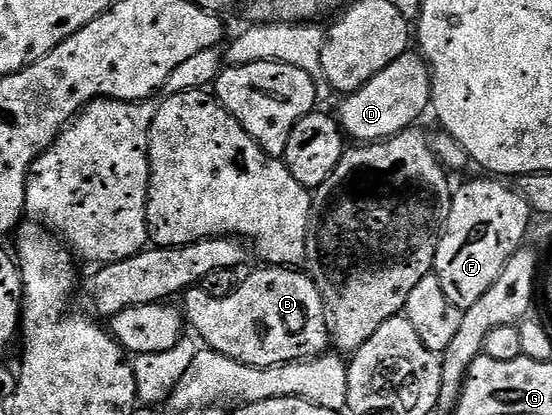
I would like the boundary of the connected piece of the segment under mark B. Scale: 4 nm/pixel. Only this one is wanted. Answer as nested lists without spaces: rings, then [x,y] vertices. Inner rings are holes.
[[[265,265],[260,269],[262,271],[253,271],[246,279],[242,278],[236,289],[222,299],[211,297],[199,285],[184,292],[183,319],[188,326],[189,323],[193,326],[192,334],[208,350],[252,367],[274,367],[280,363],[295,363],[326,354],[331,347],[329,322],[325,316],[323,297],[319,297],[319,289],[315,289],[312,279],[304,270],[291,267]]]

